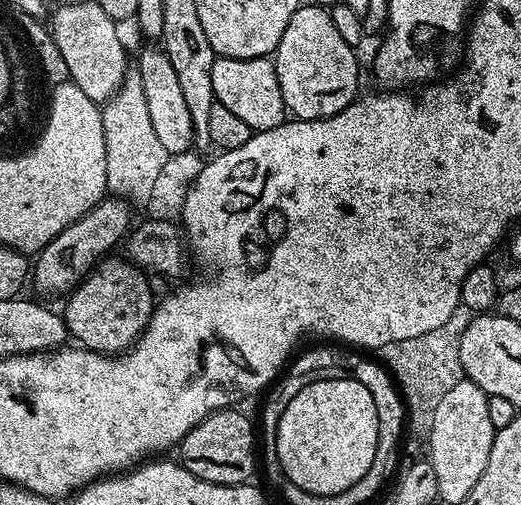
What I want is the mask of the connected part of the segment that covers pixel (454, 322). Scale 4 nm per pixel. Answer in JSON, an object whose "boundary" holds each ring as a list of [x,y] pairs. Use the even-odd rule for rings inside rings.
{"boundary":[[[459,308],[449,317],[447,324],[435,328],[435,332],[423,332],[423,336],[411,336],[411,340],[395,340],[395,344],[381,346],[379,361],[397,383],[397,389],[405,386],[405,374],[413,378],[413,386],[405,386],[401,393],[403,401],[409,398],[405,403],[405,416],[407,426],[413,430],[413,442],[419,442],[423,446],[428,443],[439,400],[443,400],[445,393],[462,377],[457,342],[470,317],[470,311]]]}

